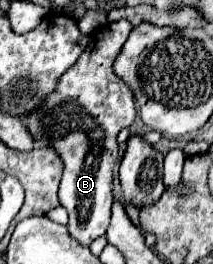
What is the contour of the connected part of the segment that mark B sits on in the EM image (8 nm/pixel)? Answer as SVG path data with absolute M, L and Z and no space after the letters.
M119 19L95 31L85 53L61 77L57 91L53 91L37 111L21 119L37 141L57 151L65 165L59 185L59 203L69 213L69 235L83 247L89 247L107 231L113 203L111 175L117 163L115 137L135 119L133 93L113 71L113 61L121 53L131 29L133 25L127 19Z

